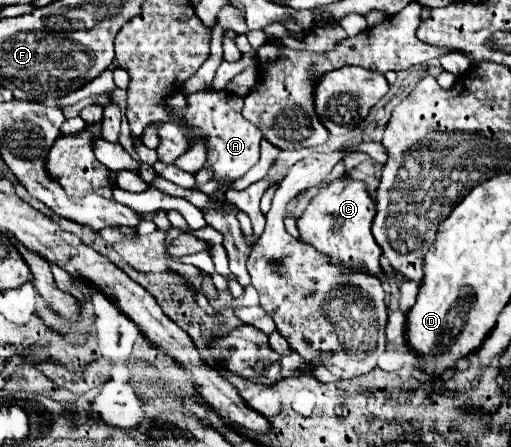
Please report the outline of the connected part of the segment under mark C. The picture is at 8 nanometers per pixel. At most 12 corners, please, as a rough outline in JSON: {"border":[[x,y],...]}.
{"border":[[365,183],[321,187],[299,243],[339,271],[381,273]]}

